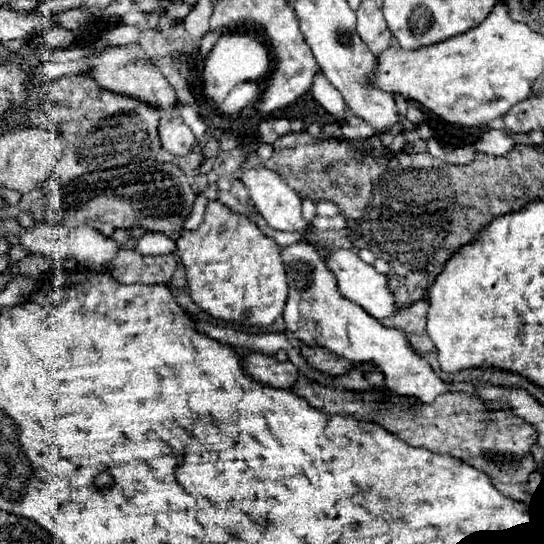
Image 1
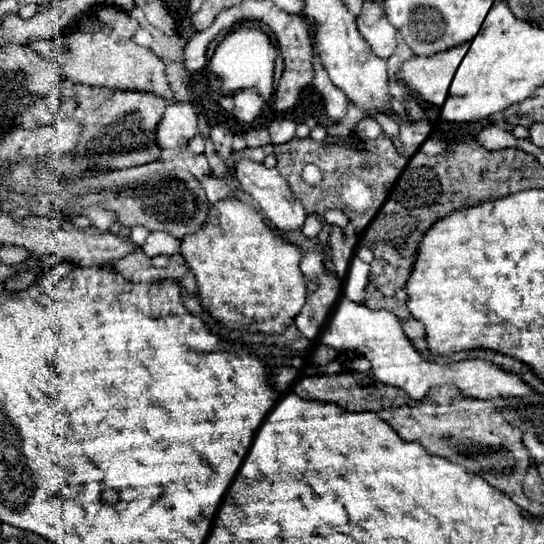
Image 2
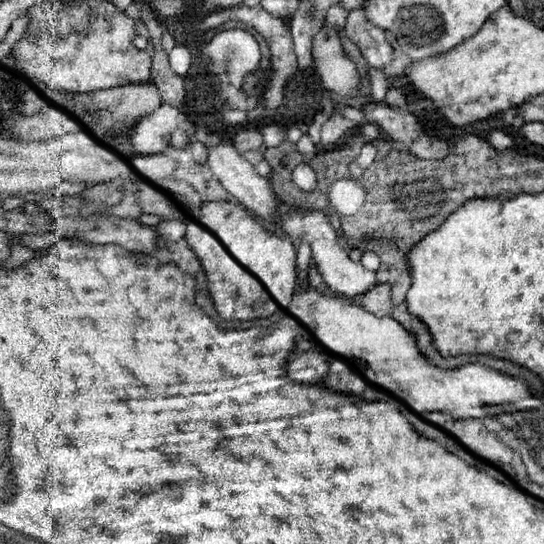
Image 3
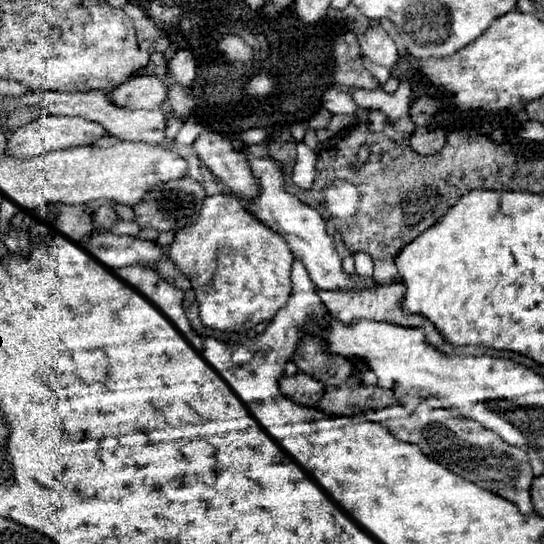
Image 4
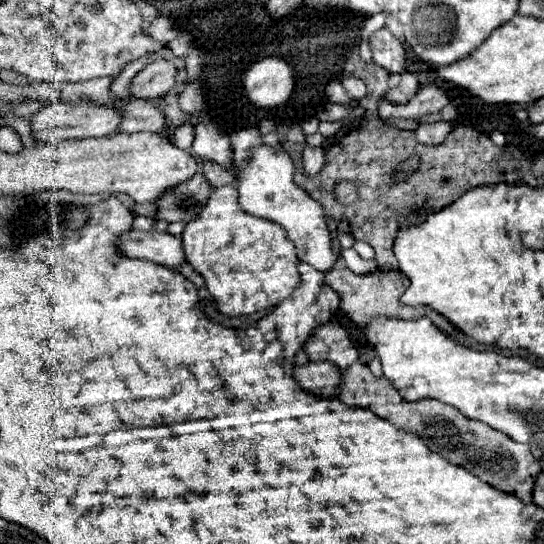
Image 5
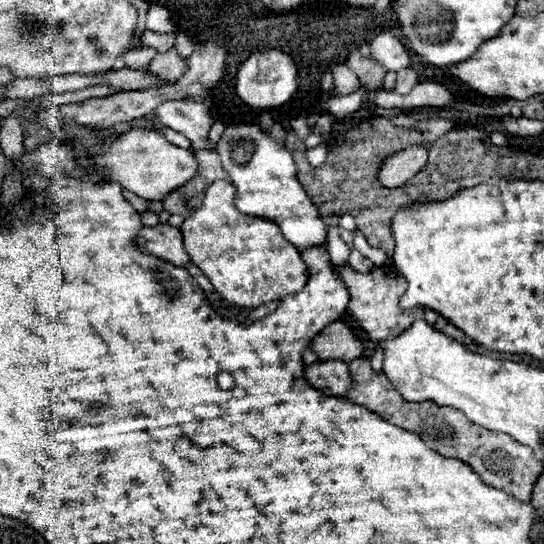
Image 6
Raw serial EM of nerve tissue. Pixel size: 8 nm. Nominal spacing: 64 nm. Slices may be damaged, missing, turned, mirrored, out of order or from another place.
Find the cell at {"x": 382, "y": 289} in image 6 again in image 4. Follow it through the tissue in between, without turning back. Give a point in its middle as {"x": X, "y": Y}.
{"x": 378, "y": 304}

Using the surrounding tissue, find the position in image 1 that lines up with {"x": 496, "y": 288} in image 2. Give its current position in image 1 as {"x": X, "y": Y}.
{"x": 511, "y": 299}

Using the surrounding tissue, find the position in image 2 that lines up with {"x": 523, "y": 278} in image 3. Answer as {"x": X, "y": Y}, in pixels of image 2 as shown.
{"x": 522, "y": 271}

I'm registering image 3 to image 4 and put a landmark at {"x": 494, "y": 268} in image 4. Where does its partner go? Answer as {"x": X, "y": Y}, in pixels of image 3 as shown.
{"x": 493, "y": 270}

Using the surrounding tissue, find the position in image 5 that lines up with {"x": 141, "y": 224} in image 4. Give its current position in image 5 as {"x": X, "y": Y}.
{"x": 148, "y": 218}

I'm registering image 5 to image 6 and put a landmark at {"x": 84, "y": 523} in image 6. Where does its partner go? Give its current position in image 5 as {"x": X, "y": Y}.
{"x": 84, "y": 525}

